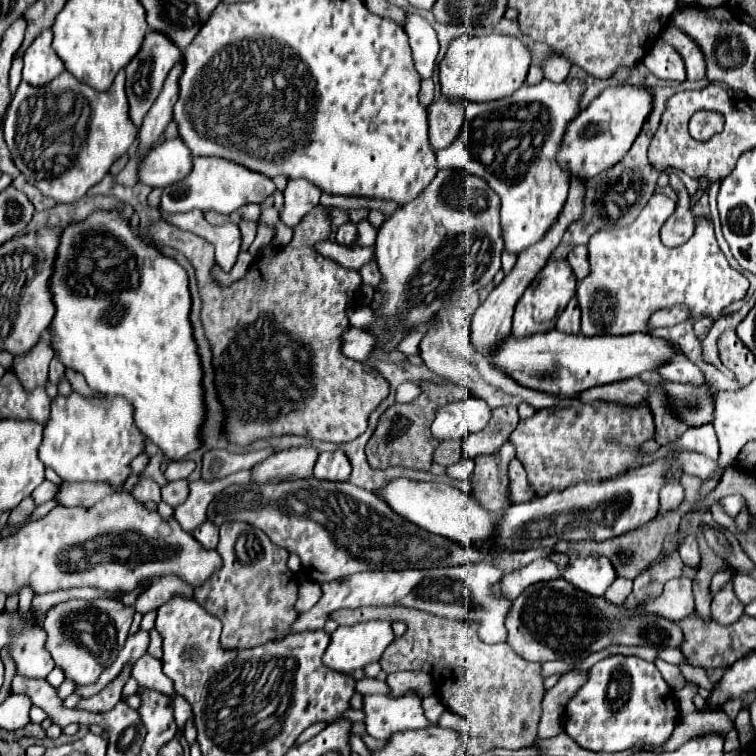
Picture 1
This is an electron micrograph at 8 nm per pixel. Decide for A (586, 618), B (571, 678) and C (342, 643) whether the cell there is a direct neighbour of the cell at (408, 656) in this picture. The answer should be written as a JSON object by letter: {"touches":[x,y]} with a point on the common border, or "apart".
{"A":{"touches":[520,655]},"B":{"touches":[540,713]},"C":{"touches":[386,648]}}

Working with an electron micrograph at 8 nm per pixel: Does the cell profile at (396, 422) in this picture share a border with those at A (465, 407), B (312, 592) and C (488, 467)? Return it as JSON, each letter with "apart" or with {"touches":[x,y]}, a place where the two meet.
{"A":{"touches":[431,430]},"B":"apart","C":"apart"}

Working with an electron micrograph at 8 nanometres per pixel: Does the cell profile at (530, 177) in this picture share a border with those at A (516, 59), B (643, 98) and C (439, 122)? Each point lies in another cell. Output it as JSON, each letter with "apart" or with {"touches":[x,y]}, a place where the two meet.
{"A":{"touches":[497,98]},"B":{"touches":[560,143]},"C":{"touches":[452,141]}}

